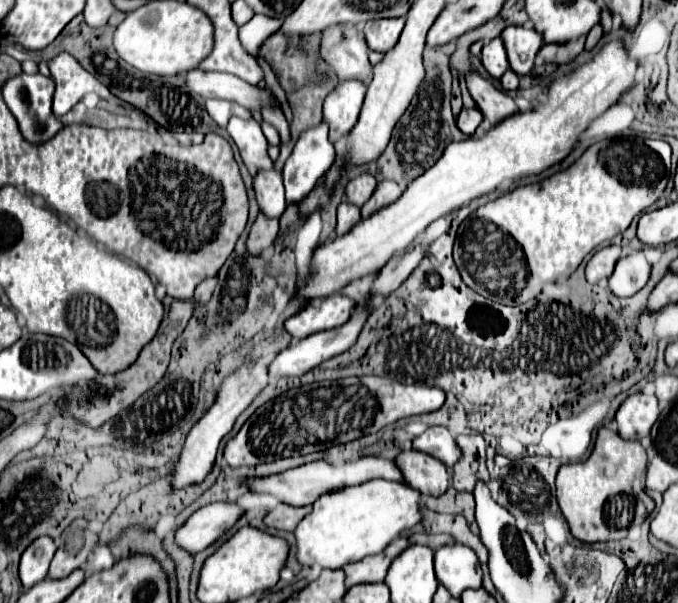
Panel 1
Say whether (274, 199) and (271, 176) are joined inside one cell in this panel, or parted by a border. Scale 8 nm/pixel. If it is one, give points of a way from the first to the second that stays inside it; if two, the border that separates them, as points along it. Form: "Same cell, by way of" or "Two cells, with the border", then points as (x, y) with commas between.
Same cell, by way of (271, 188)

